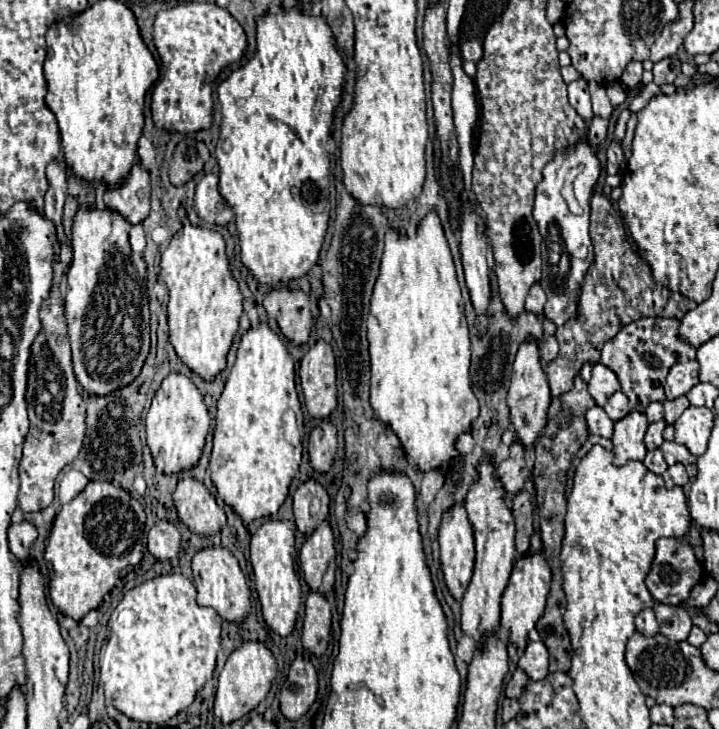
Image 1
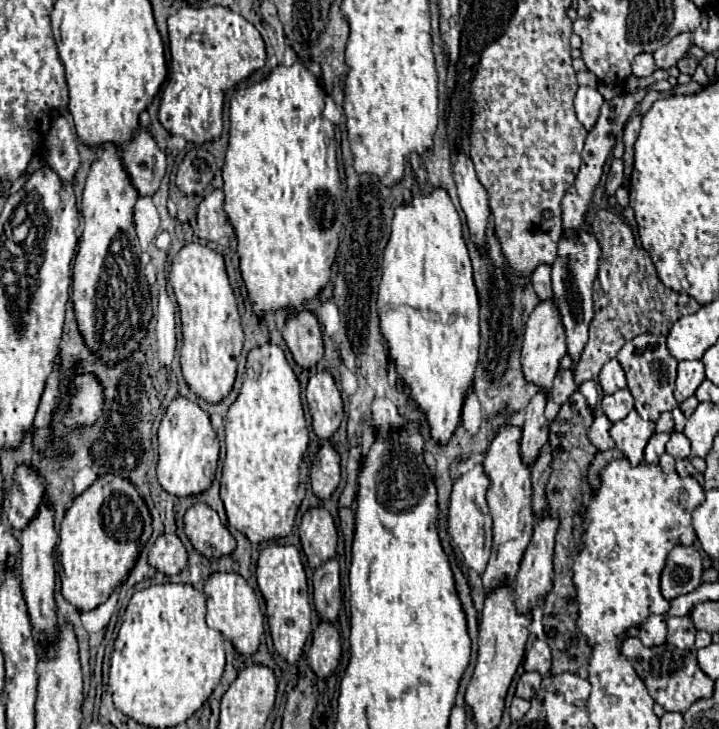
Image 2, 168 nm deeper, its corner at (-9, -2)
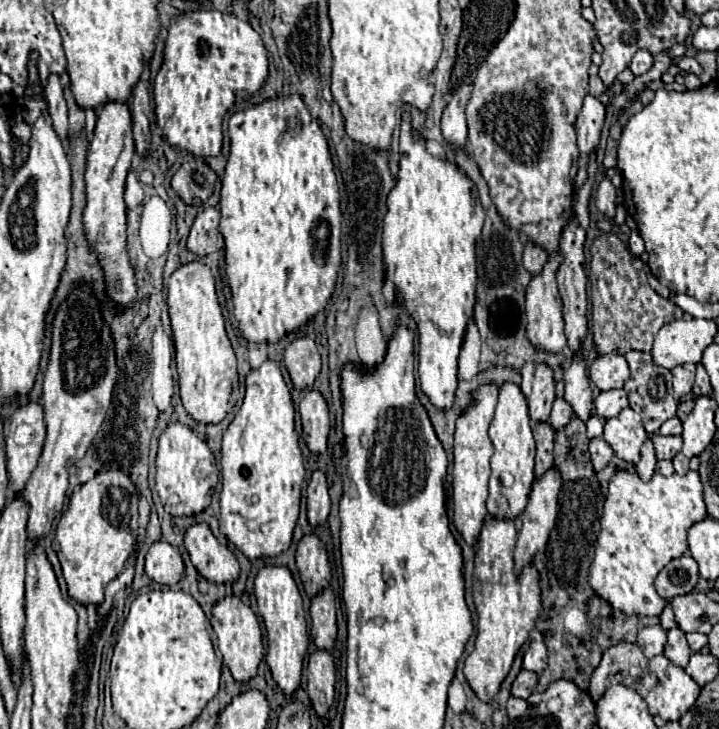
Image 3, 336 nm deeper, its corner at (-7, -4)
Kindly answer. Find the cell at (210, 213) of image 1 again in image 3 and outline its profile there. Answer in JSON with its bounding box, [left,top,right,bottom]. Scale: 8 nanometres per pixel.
[188,207,224,255]

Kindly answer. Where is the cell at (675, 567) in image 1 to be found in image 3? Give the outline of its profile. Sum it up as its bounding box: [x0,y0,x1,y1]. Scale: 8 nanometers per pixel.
[656,553,698,601]

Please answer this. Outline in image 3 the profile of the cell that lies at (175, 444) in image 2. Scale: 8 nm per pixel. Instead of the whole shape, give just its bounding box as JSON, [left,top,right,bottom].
[156,423,218,515]

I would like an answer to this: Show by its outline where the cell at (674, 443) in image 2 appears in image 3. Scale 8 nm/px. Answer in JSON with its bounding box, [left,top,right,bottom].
[650,433,682,459]

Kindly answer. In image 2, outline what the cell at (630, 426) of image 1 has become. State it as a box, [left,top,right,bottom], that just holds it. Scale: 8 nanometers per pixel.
[612,411,654,465]

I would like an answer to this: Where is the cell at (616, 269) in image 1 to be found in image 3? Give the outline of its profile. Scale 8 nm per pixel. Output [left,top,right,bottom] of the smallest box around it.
[590,233,678,355]

